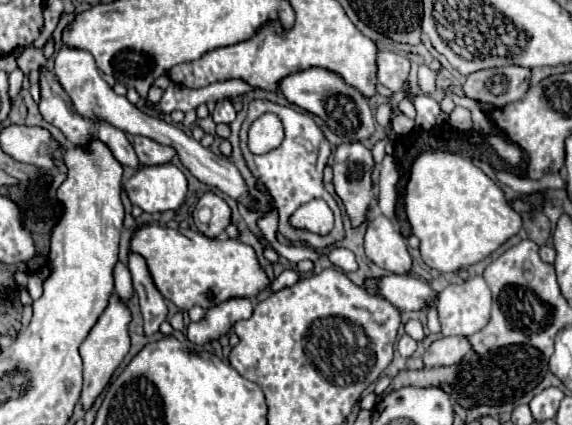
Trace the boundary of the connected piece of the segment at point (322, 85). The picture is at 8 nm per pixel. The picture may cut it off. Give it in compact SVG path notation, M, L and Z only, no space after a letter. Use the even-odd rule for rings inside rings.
M308 68L288 74L280 80L278 94L282 94L290 104L296 104L306 112L320 116L328 126L338 128L338 134L346 134L346 140L366 140L374 132L374 116L368 100L354 86L346 84L336 72L330 72L326 68Z

